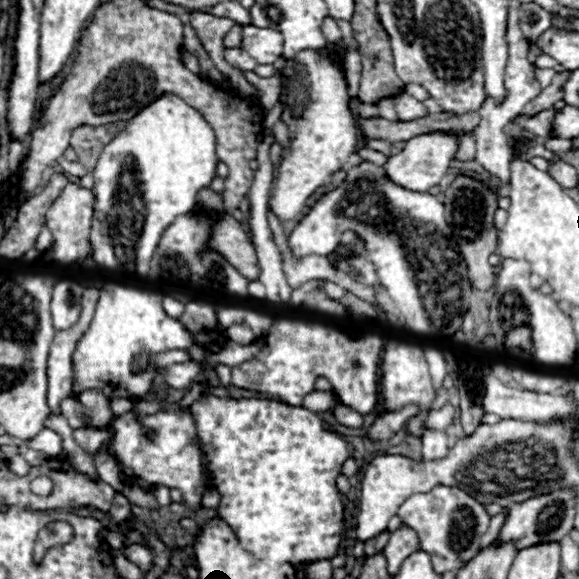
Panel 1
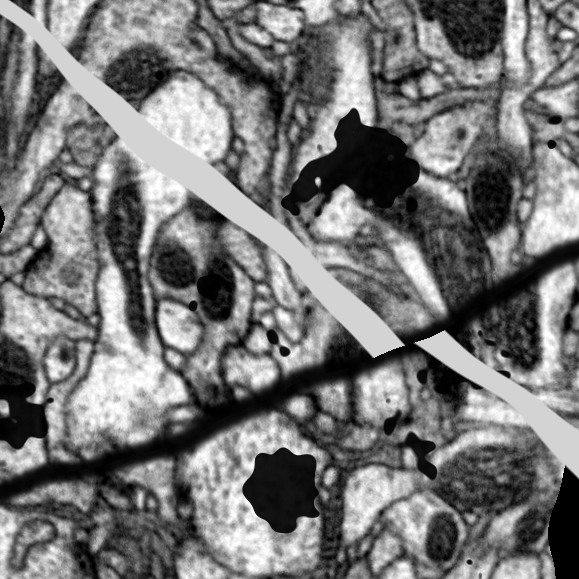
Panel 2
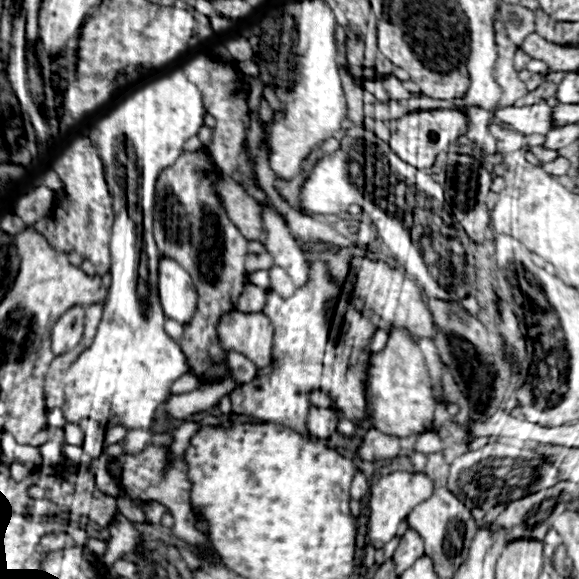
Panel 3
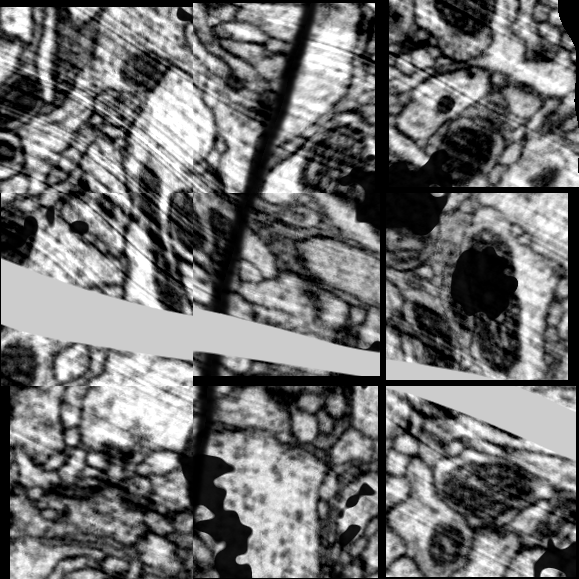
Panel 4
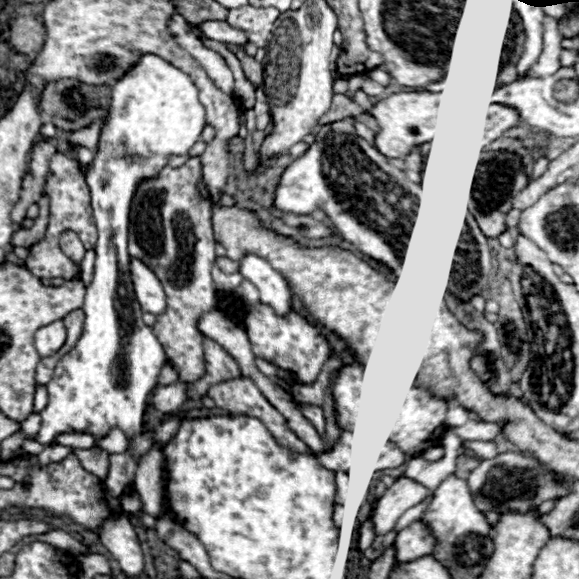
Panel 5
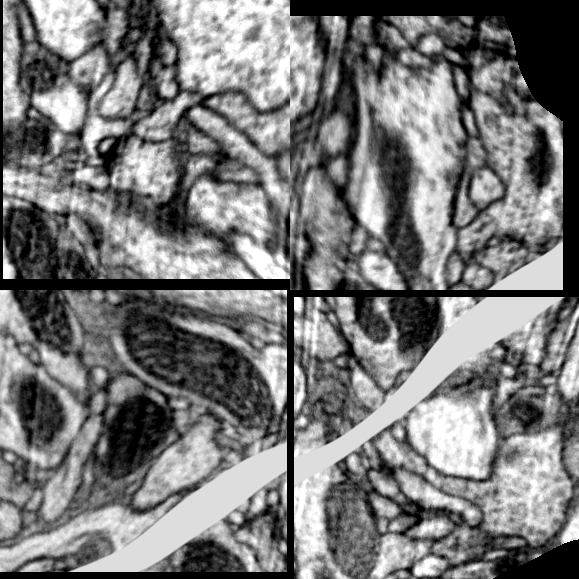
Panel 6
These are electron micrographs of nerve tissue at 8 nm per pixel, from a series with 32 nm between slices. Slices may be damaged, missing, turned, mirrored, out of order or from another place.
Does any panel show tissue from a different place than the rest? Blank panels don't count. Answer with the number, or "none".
none

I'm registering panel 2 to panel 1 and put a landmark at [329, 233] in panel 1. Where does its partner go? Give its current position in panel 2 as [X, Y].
[349, 223]

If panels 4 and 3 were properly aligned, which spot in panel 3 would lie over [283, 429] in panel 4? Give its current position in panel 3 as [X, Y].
[301, 423]

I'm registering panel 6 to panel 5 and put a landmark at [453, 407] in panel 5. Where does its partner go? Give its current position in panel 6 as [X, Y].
[106, 190]

